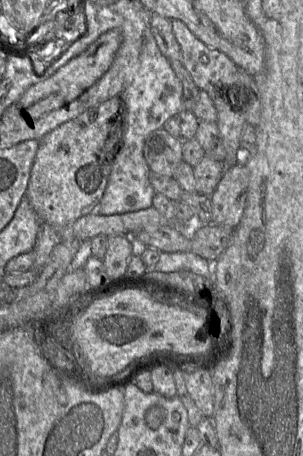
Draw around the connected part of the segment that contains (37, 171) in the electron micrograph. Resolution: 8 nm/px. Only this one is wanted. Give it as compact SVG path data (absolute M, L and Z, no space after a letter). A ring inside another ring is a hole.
M120 96L113 97L39 140L25 196L41 223L61 230L84 215L96 213L122 142L122 111Z

